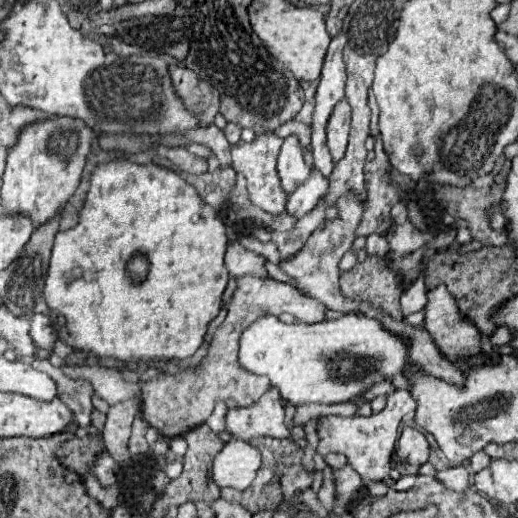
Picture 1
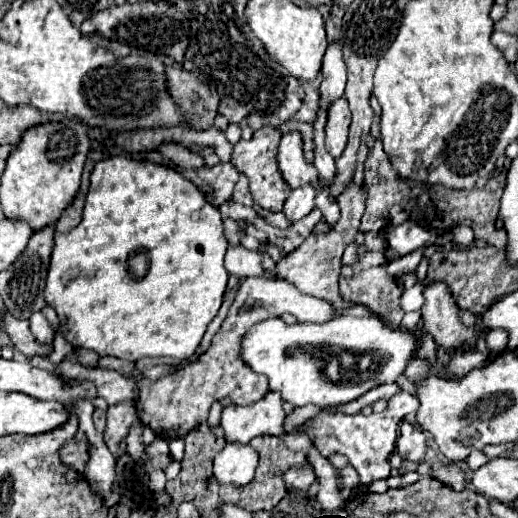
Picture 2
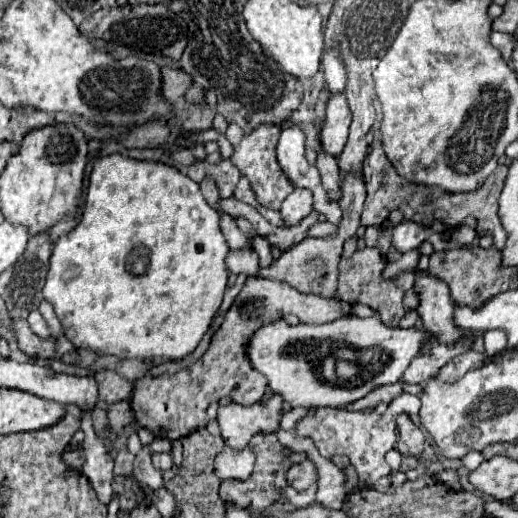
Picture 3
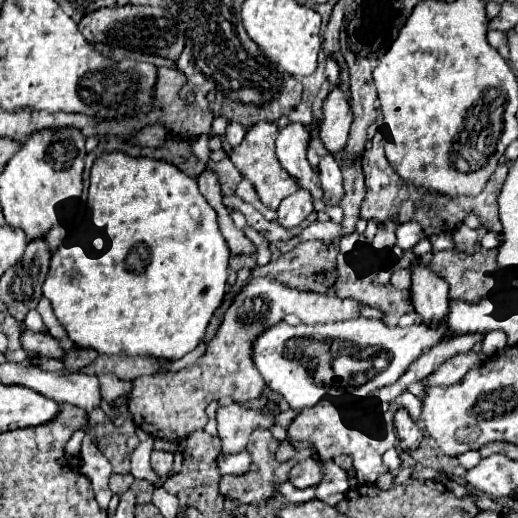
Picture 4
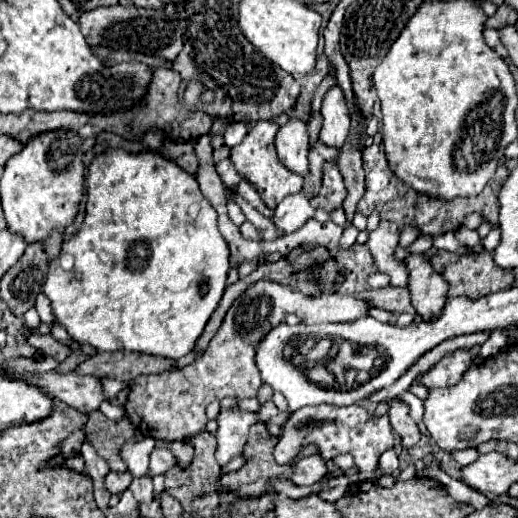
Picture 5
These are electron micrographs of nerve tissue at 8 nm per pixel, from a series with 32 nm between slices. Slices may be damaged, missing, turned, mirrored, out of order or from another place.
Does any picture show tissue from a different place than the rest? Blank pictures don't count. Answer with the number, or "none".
none

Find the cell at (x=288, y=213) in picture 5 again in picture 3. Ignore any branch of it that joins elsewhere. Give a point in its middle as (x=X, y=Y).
(x=299, y=205)

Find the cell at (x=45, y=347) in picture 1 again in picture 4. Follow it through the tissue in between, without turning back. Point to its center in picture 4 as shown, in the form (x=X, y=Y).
(x=33, y=321)

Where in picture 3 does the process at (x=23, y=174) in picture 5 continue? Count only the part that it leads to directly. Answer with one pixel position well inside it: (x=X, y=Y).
(x=43, y=183)

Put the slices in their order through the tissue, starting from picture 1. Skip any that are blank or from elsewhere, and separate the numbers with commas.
1, 2, 3, 4, 5

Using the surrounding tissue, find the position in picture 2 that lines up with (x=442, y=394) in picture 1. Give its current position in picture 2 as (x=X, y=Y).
(x=442, y=394)

